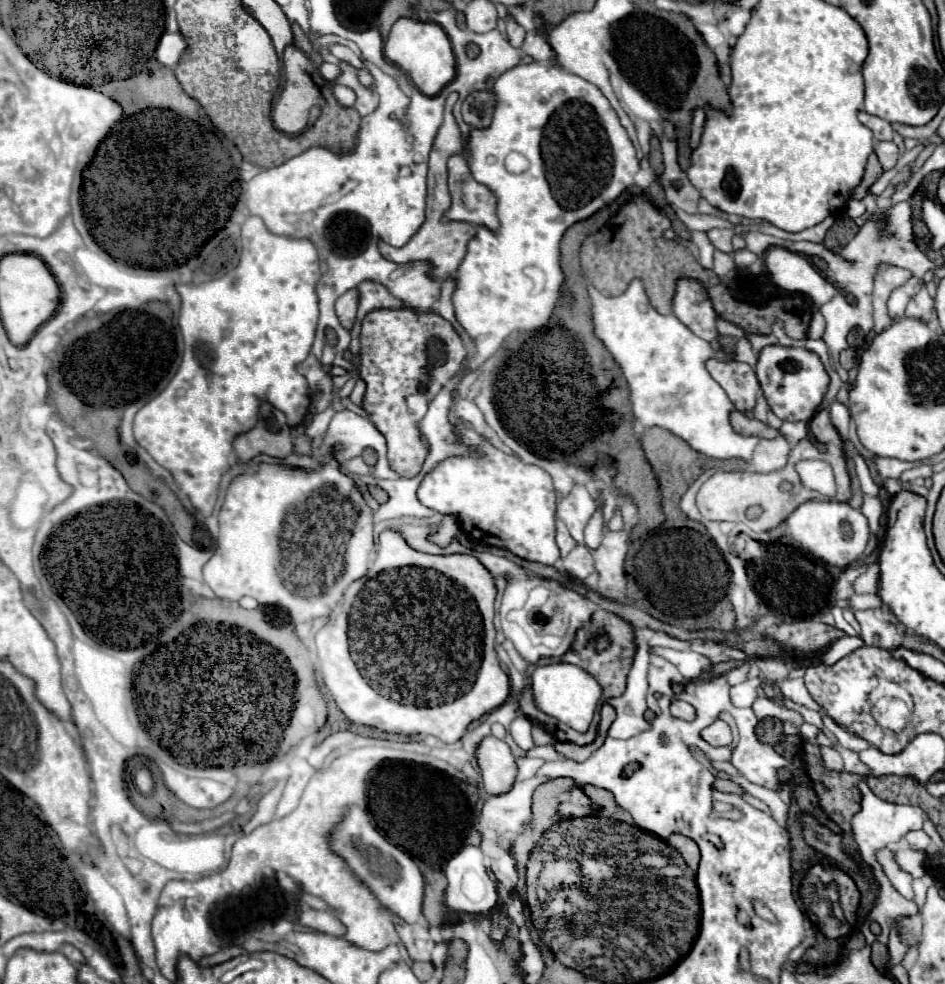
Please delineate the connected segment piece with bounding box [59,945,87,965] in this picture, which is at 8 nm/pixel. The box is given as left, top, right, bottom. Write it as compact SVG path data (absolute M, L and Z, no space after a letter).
M65 945L65 947L61 947L59 949L71 963L79 963L79 965L85 965L87 961L85 961L85 957L83 957L83 953L79 951L79 949L75 949L73 945Z

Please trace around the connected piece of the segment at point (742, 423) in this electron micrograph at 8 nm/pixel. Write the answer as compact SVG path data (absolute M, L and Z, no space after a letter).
M731 413L731 425L735 431L745 433L745 435L757 435L757 437L765 437L765 439L775 439L781 435L779 429L773 429L771 425L757 421L757 419L747 419L743 413Z

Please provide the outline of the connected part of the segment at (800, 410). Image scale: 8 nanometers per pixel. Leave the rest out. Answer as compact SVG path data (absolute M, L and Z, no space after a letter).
M765 347L759 355L755 373L771 411L785 421L811 421L829 389L829 375L823 367L823 361L817 353L801 347Z

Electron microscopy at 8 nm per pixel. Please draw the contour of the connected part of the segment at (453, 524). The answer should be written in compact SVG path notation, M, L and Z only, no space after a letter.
M447 515L447 517L443 519L443 523L437 527L437 533L431 537L431 541L435 541L435 543L439 543L439 545L445 547L459 531L461 531L461 529L459 529L459 525L457 525L457 519L455 519L453 515Z

